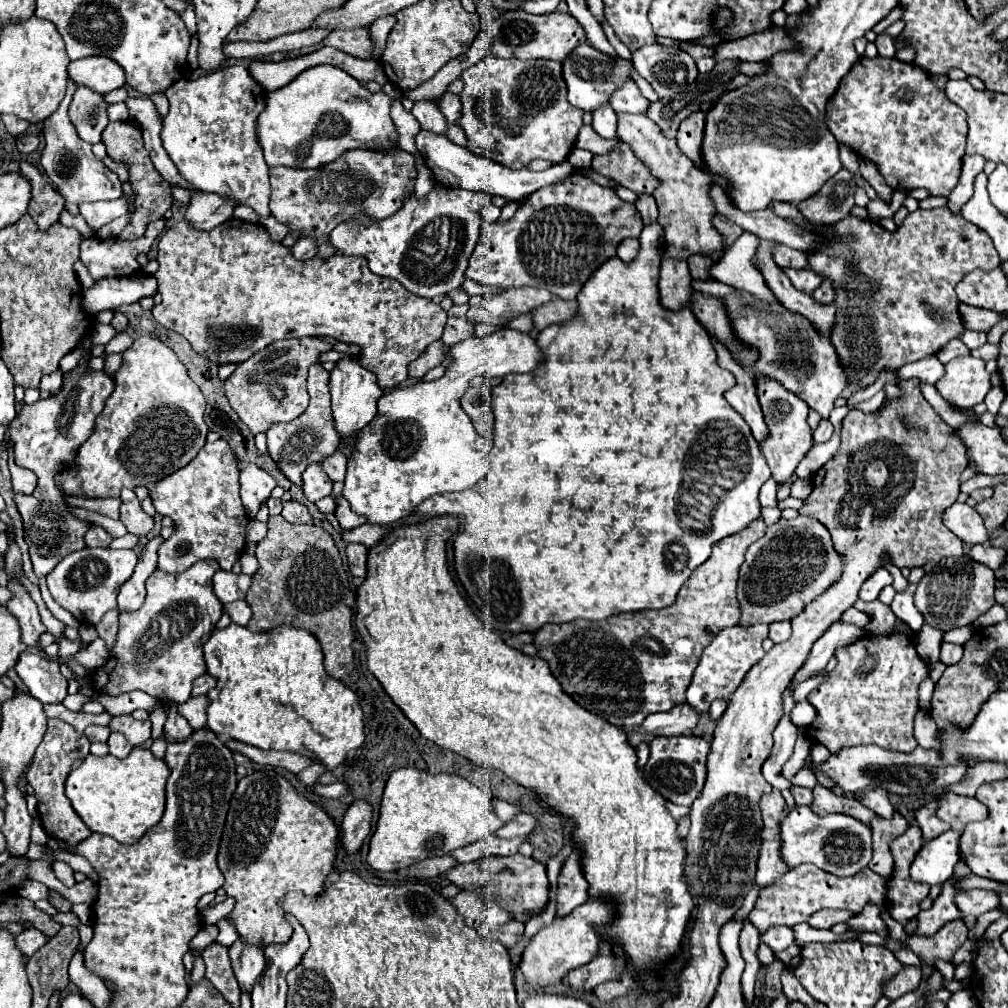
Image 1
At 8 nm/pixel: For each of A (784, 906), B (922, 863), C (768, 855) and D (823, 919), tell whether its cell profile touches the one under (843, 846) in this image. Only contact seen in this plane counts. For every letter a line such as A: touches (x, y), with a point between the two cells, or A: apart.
A: touches (827, 870)
B: apart
C: touches (779, 852)
D: apart

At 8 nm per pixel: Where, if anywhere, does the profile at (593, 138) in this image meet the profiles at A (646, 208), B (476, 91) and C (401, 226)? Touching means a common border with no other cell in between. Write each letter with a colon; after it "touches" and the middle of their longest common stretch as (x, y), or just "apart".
A: apart
B: touches (577, 136)
C: apart

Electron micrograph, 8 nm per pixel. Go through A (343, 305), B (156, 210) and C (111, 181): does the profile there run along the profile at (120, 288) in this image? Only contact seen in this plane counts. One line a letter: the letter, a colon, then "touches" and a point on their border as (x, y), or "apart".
A: touches (156, 281)
B: apart
C: apart

